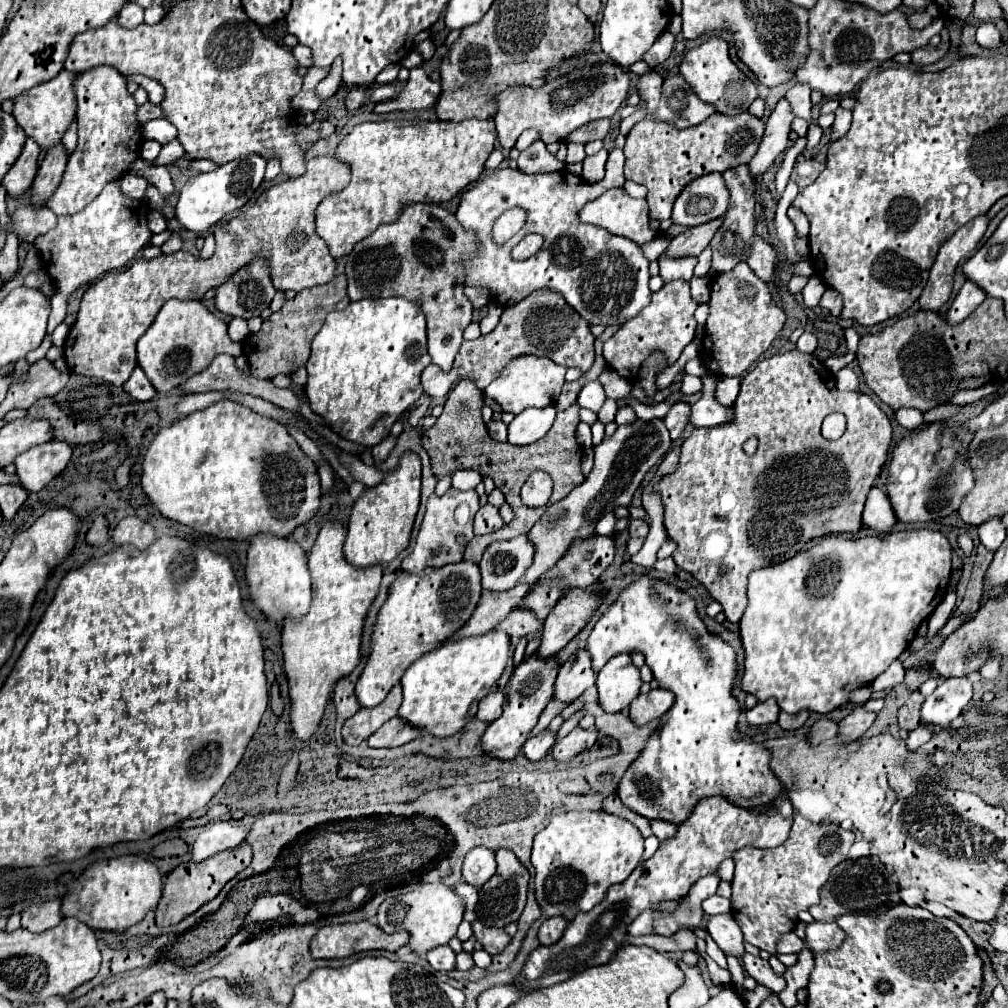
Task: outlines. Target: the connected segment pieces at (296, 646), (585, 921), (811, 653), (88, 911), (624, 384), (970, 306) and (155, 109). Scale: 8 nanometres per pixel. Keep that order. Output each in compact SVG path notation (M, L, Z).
M324 523L308 557L312 577L310 613L300 623L286 619L282 629L284 671L290 687L290 725L294 737L302 743L306 743L316 733L326 705L332 699L334 685L342 677L348 677L362 659L360 645L364 621L382 581L380 565L356 569L346 563L342 549L344 525Z
M784 795L776 797L772 807L774 813L768 815L736 807L724 797L702 799L694 807L692 815L678 827L676 837L660 843L654 857L640 863L624 883L610 887L606 899L598 903L592 911L576 915L576 919L570 923L558 943L550 947L540 945L538 949L534 949L522 971L516 975L514 983L524 993L532 993L536 989L562 983L584 971L586 967L608 963L614 957L616 949L622 945L628 925L642 911L656 907L662 901L680 901L700 877L716 873L720 861L730 857L736 849L748 845L760 849L782 845L788 839L794 809Z
M912 529L858 539L824 537L792 559L758 569L748 577L748 607L740 619L744 647L744 675L740 687L758 701L774 697L790 715L798 711L828 713L844 707L850 693L870 685L910 645L922 621L936 609L948 591L952 547L938 531Z
M128 855L90 865L62 899L62 917L74 917L92 931L126 931L144 919L162 897L164 879L154 863Z
M606 367L606 369L602 371L602 375L598 377L598 381L600 381L602 387L606 389L606 397L608 397L608 399L614 399L614 401L618 401L618 399L622 399L622 397L628 397L630 391L632 391L632 383L630 383L628 379L620 377L620 375L618 375L614 369L610 369L610 367Z
M966 281L962 285L962 291L956 295L956 299L954 299L948 315L946 315L948 321L954 323L954 325L962 323L984 299L986 299L986 293L982 293L982 289L976 283Z
M146 103L138 109L138 121L144 125L146 121L152 121L152 119L160 119L164 117L162 113L162 107L160 105L154 105L154 103Z

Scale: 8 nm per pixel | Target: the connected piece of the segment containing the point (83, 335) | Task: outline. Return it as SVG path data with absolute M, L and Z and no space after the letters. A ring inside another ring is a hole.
M314 157L308 161L308 171L302 177L296 179L286 179L280 185L270 187L260 195L260 199L250 205L246 211L242 211L238 217L232 221L220 223L214 227L214 237L216 237L216 253L210 259L194 259L194 255L186 251L176 251L170 255L158 255L154 259L136 259L128 269L124 271L110 271L96 283L88 287L80 301L80 311L74 327L70 329L66 343L64 343L64 357L68 363L68 369L74 373L82 373L86 377L96 377L104 379L106 383L112 385L124 385L134 367L136 367L136 343L144 335L144 331L152 325L156 313L160 311L162 303L176 297L176 299L202 299L208 289L220 287L234 275L234 271L242 269L246 263L252 263L256 257L262 257L268 263L272 283L278 291L302 291L306 287L314 287L320 283L328 283L334 277L336 261L332 259L324 239L320 239L314 231L314 211L332 193L338 193L344 189L350 181L350 169L340 163L336 157Z

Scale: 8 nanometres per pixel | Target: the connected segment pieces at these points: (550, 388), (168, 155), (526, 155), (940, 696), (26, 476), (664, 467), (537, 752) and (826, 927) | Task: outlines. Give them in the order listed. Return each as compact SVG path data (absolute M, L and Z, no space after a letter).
M532 355L518 357L502 371L502 375L496 381L492 381L484 389L484 395L494 399L502 407L502 411L510 411L514 415L518 415L520 411L524 411L528 407L536 407L536 409L550 407L556 403L556 399L562 391L564 373L566 373L566 367L556 365L552 359L532 357Z
M174 139L174 141L170 141L170 143L162 145L160 155L158 155L158 157L156 157L156 161L152 161L152 163L158 163L158 165L168 165L168 163L172 163L172 161L176 161L176 159L180 159L184 155L186 155L184 147L182 147L182 145Z
M542 141L532 143L526 151L520 153L518 157L518 169L526 175L536 175L536 173L554 173L564 169L564 163L558 161L554 155L546 151L546 145Z
M946 679L922 705L922 719L928 725L948 727L972 699L972 679Z
M50 441L32 447L16 457L16 475L28 491L44 489L56 475L60 475L72 457L72 447L64 441Z
M674 447L674 449L664 457L664 461L658 465L658 473L660 473L662 477L674 473L674 471L678 469L678 461L680 461L680 449Z
M546 729L546 731L538 733L536 737L530 737L530 739L524 743L522 751L524 751L524 755L526 755L530 761L538 761L538 759L546 757L546 755L552 751L554 743L556 743L556 733Z
M814 921L806 927L806 941L810 943L812 953L836 949L846 939L846 933L838 927L836 921Z

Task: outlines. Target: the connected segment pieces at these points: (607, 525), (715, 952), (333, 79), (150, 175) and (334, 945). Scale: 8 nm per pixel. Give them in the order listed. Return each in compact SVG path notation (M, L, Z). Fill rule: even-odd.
M610 512L606 513L600 521L596 524L595 527L595 533L597 535L602 535L602 536L612 536L616 533L615 531L615 524L616 524L617 518L615 515Z
M709 934L706 935L706 953L708 953L720 967L726 969L726 955L718 949L718 945L714 943L714 939L712 939Z
M336 59L331 66L330 75L318 83L316 91L318 91L318 97L320 99L328 99L336 93L339 84L341 82L341 73L342 73L342 60Z
M136 159L130 167L130 173L144 177L154 187L158 187L158 191L164 199L168 199L174 193L174 185L172 185L172 179L170 179L170 173L166 167L156 167L144 159Z
M358 921L358 923L344 923L344 925L328 925L320 927L310 943L312 959L344 959L354 953L384 949L384 951L398 951L402 945L408 943L408 933L384 933L380 927Z

